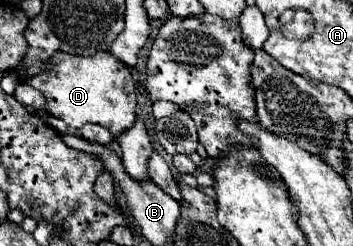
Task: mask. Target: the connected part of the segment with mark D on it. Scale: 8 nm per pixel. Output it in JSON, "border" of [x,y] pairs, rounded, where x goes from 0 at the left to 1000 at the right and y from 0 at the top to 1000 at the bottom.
{"border":[[[161,207],[99,313],[76,321],[76,337],[127,386],[139,467],[178,484],[207,524],[229,524],[241,500],[275,500],[314,524],[320,549],[337,549],[382,492],[388,411],[371,280],[309,207],[258,232]]]}

